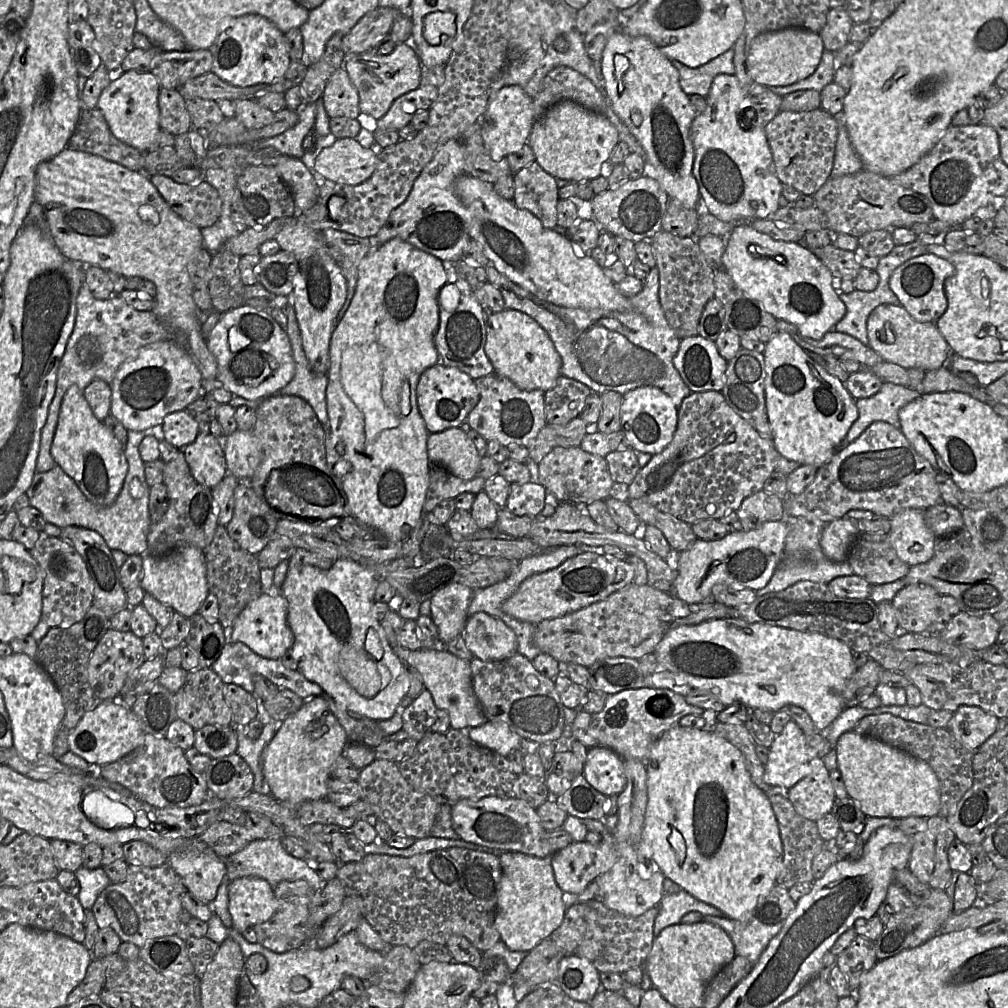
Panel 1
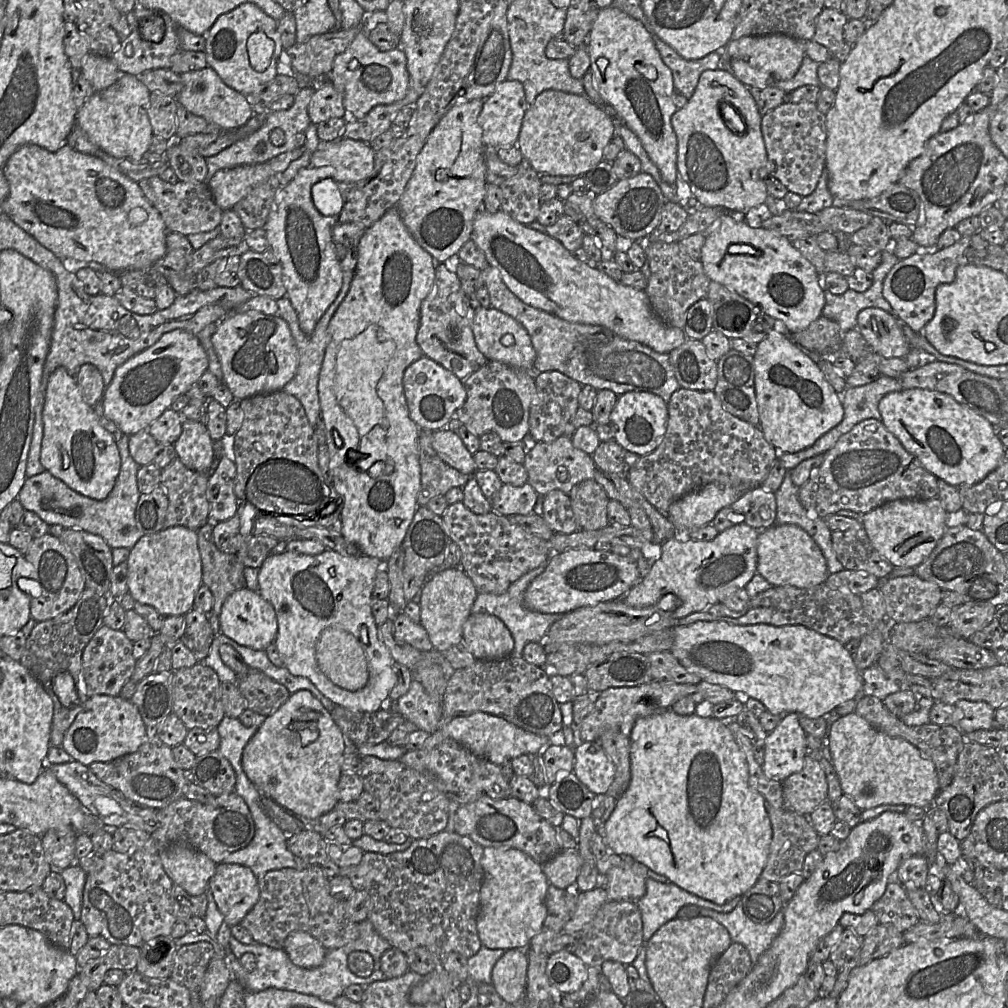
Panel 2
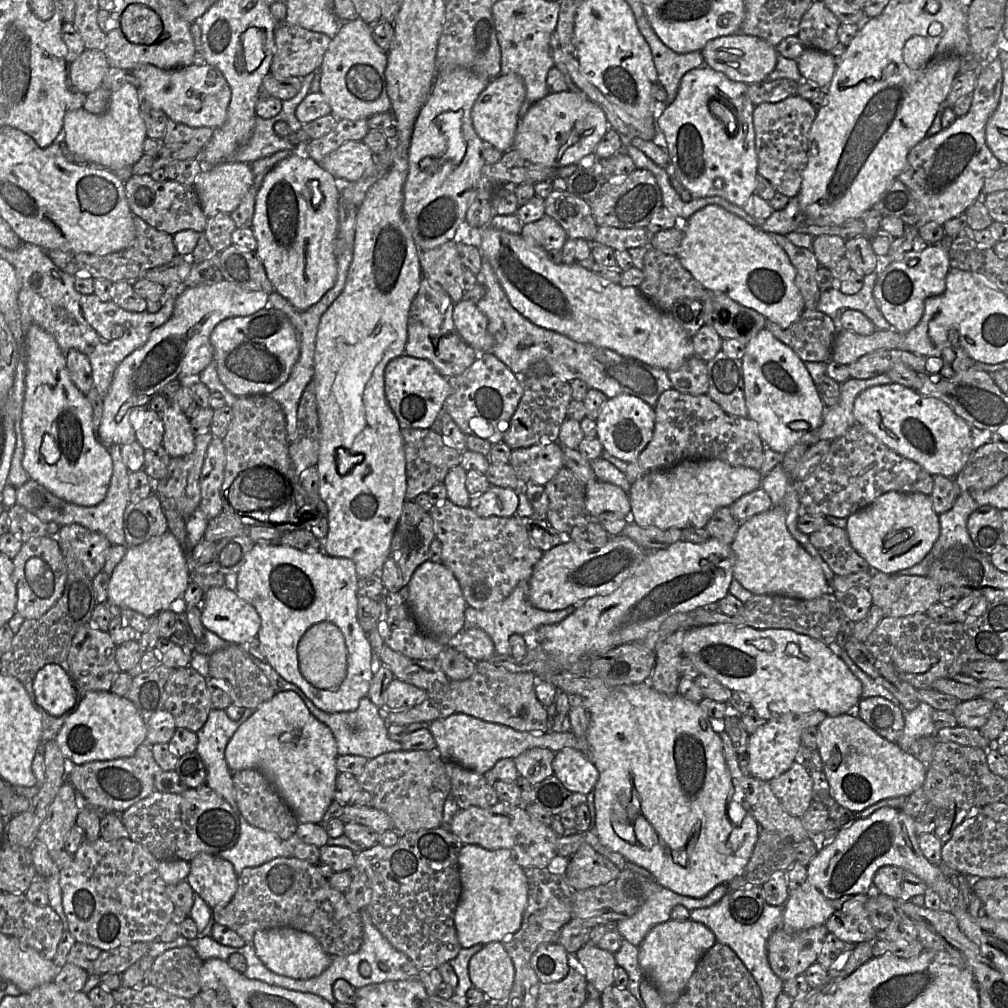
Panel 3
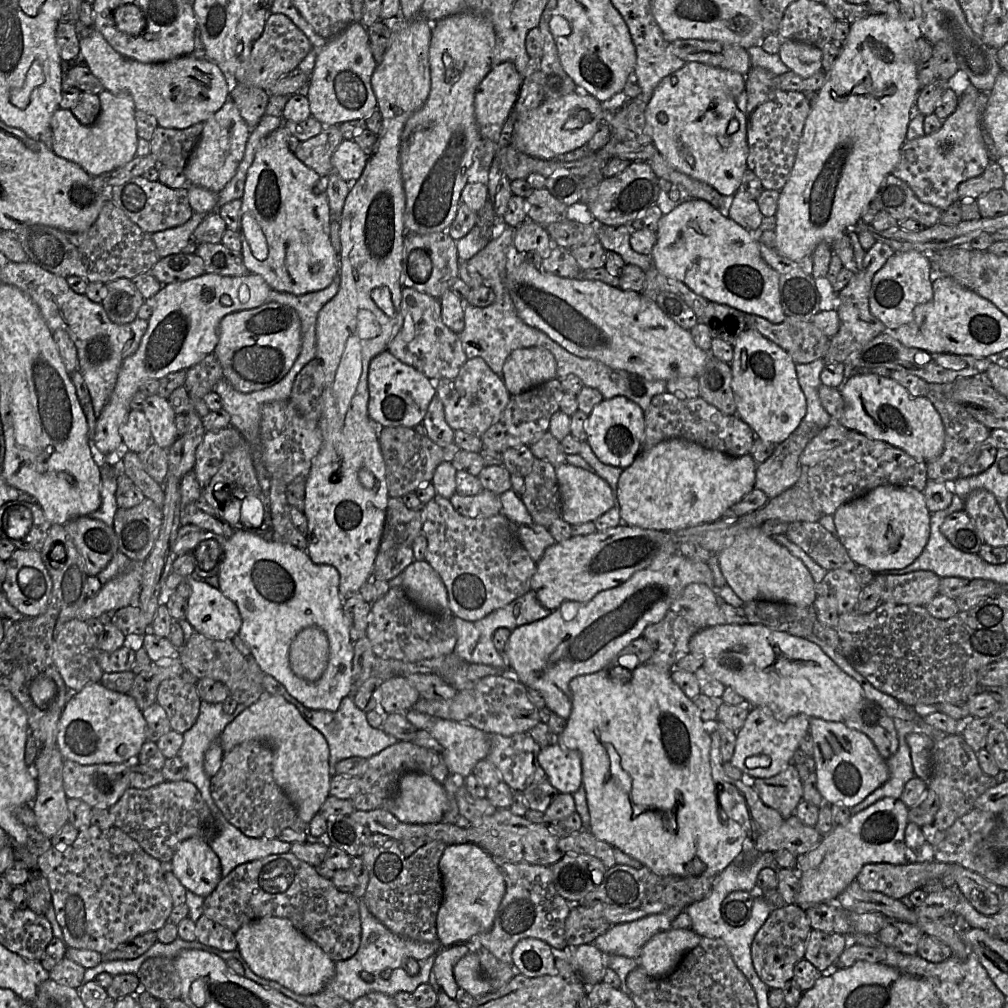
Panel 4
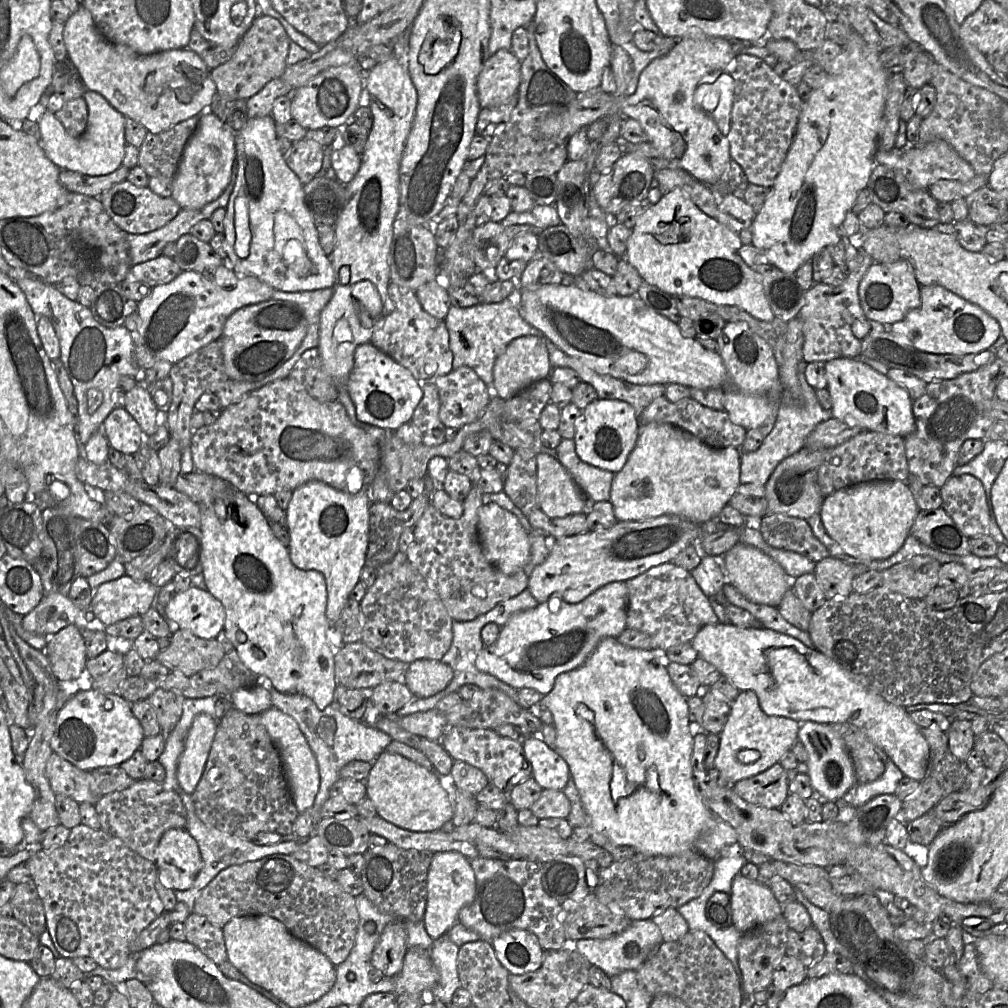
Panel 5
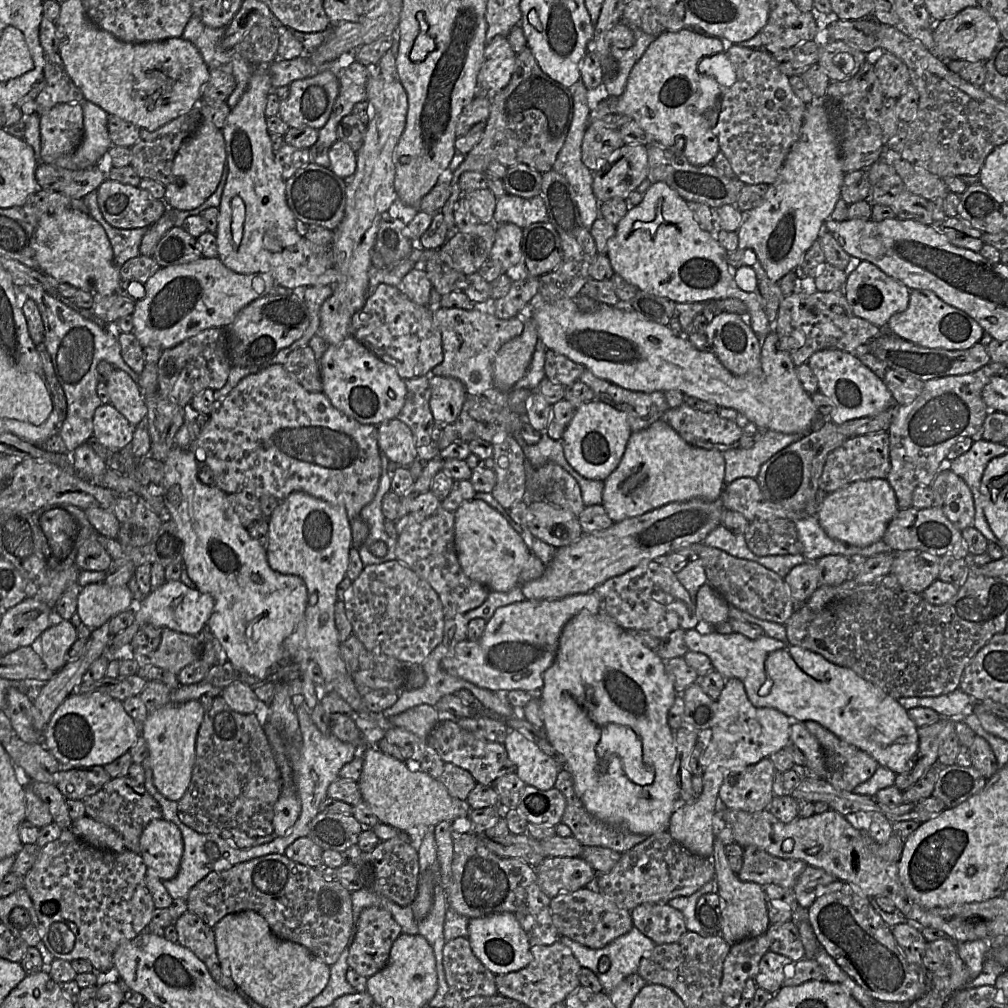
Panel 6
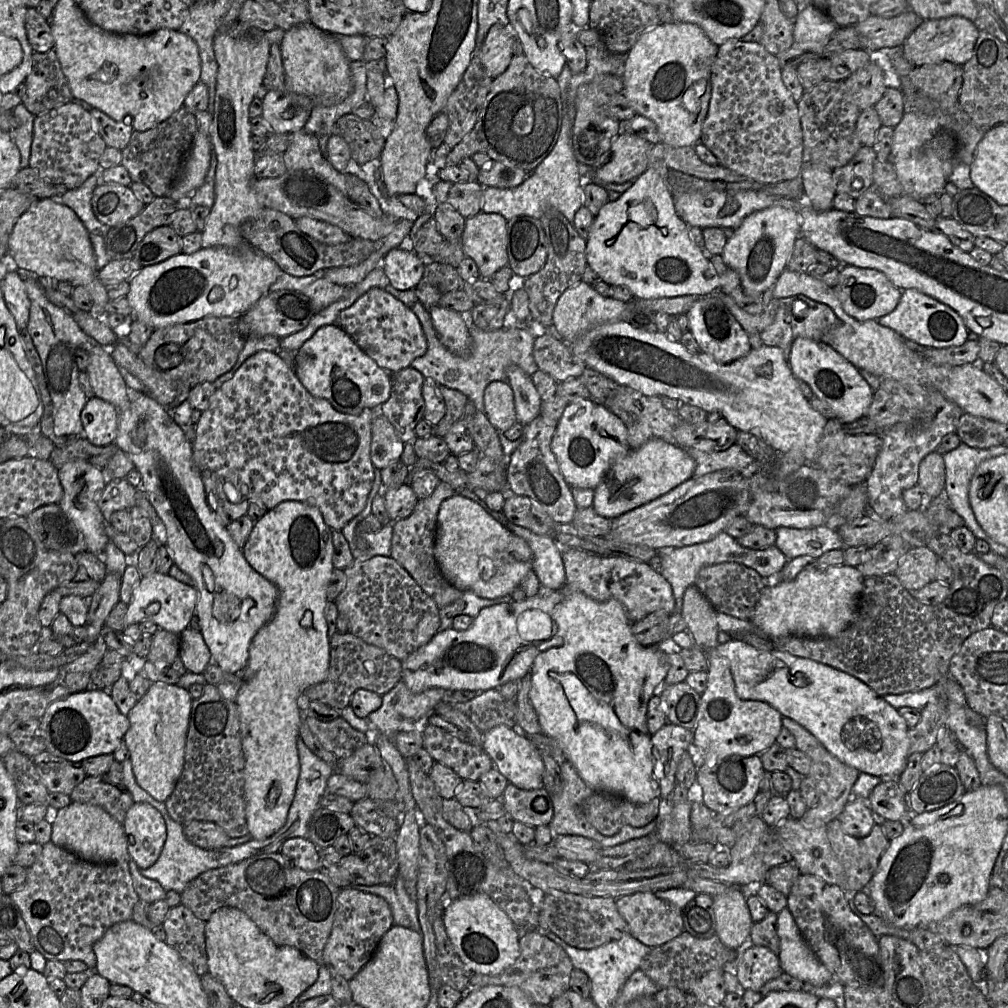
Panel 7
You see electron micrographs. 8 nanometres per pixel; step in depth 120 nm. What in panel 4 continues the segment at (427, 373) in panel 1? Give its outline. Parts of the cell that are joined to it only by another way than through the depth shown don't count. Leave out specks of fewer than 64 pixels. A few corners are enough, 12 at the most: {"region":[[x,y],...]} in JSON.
{"region":[[387,350],[368,370],[368,414],[381,427],[422,423],[435,380]]}

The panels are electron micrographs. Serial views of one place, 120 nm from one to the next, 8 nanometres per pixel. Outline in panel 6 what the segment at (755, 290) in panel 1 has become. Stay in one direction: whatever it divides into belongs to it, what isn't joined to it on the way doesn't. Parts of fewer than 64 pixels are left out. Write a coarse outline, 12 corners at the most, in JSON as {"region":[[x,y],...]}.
{"region":[[654,182],[609,239],[614,273],[677,303],[741,300],[728,251]]}

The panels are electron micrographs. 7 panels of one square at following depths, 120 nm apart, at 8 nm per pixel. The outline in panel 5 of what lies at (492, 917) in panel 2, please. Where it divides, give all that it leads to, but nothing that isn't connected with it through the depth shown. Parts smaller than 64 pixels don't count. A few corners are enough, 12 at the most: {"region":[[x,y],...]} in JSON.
{"region":[[455,851],[434,853],[422,920],[432,939],[473,902],[475,873]]}

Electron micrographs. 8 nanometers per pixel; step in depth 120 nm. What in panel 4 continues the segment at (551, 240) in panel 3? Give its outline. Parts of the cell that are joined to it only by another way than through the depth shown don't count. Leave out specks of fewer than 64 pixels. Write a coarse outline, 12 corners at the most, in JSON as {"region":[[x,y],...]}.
{"region":[[526,221],[516,228],[518,252],[546,254],[553,247],[546,227]]}

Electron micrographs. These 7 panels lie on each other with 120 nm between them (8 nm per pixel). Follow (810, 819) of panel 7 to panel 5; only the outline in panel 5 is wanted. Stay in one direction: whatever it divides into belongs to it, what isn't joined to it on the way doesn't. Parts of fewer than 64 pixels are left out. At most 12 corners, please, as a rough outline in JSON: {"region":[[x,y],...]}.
{"region":[[829,725],[846,745],[858,785],[883,774],[889,757],[861,729]]}

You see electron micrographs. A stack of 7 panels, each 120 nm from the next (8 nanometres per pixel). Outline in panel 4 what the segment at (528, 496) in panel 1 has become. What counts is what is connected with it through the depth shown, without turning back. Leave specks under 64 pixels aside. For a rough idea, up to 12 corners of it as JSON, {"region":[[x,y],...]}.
{"region":[[486,489],[449,501],[459,514],[490,517],[502,511],[499,495]]}

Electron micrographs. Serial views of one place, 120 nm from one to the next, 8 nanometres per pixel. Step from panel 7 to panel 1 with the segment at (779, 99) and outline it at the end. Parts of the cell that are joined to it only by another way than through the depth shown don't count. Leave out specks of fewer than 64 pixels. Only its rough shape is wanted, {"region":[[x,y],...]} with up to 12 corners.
{"region":[[836,115],[765,126],[778,179],[812,196],[831,175]]}

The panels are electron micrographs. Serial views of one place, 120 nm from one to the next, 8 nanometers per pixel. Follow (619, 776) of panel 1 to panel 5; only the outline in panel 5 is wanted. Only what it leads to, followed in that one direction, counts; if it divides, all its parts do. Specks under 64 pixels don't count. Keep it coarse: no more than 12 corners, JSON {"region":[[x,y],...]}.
{"region":[[539,737],[523,743],[531,777],[543,789],[563,790],[567,762]]}

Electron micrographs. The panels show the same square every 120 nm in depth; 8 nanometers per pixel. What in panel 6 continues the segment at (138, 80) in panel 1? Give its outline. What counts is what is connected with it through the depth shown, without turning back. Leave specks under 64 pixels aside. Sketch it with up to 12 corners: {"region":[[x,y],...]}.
{"region":[[83,100],[84,137],[74,153],[57,166],[90,168],[113,145],[109,115]]}

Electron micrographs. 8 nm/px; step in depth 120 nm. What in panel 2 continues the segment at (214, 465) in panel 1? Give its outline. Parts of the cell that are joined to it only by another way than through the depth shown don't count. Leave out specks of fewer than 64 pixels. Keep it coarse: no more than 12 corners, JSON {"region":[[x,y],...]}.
{"region":[[184,419],[173,443],[189,469],[209,472],[213,440],[204,423]]}

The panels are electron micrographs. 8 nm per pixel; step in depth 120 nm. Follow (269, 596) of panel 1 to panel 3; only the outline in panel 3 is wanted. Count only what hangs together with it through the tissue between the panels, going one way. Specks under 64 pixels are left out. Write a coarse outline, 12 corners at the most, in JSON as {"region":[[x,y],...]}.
{"region":[[226,587],[204,592],[203,626],[241,645],[256,638],[256,609]]}

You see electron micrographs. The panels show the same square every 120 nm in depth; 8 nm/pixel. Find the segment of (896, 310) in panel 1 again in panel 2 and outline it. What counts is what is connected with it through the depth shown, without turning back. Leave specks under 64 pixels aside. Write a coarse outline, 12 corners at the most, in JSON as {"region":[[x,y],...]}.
{"region":[[865,308],[856,328],[873,351],[905,358],[910,350],[897,317]]}

